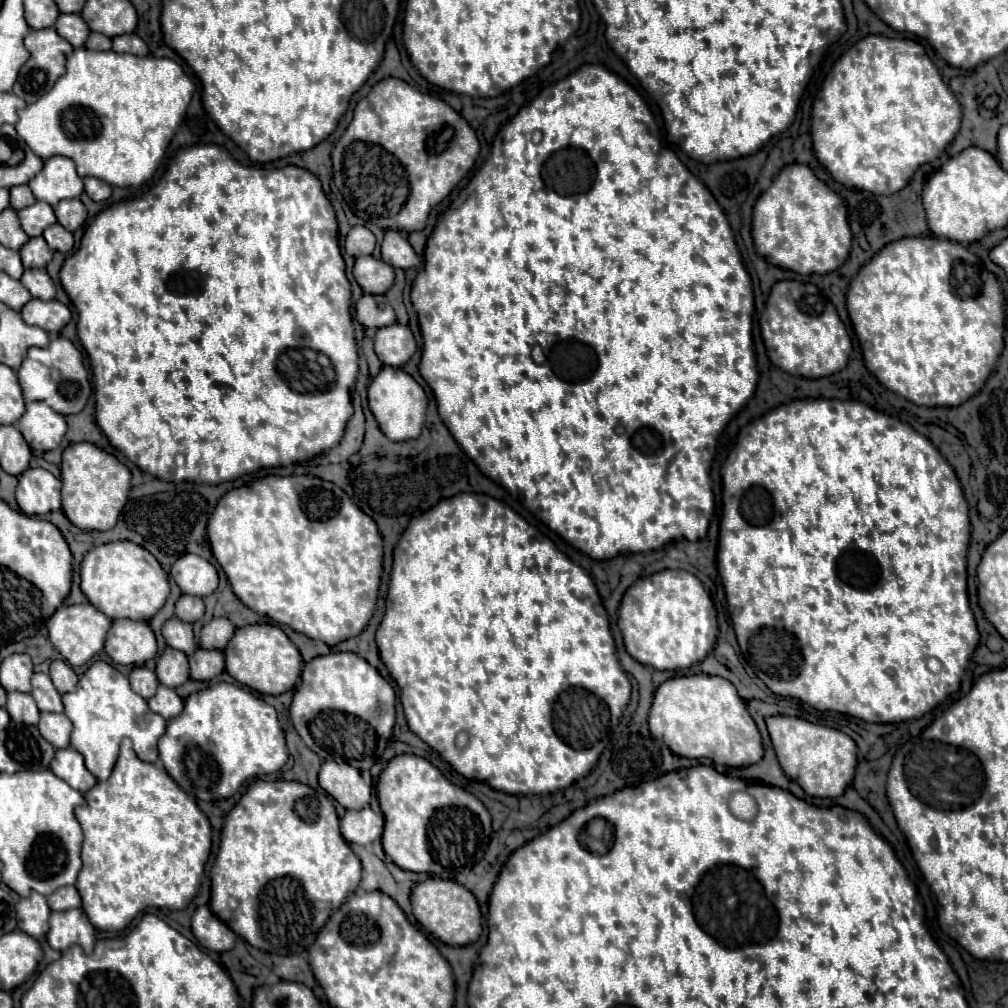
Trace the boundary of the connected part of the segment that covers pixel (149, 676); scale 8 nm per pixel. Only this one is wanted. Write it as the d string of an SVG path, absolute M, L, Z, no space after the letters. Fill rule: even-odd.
M145 666L133 668L133 672L129 674L129 680L131 680L131 688L133 688L137 694L141 694L145 700L151 698L151 696L155 694L157 686L159 686L155 672L149 670L149 668L145 668Z

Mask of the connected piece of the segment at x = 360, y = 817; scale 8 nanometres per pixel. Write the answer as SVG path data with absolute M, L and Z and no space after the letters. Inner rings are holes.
M369 806L361 810L347 810L341 818L341 834L353 844L371 844L383 834L383 816Z

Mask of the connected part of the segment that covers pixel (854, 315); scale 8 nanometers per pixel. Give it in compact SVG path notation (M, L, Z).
M925 236L925 238L899 238L897 242L889 242L889 246L883 246L851 280L851 286L847 292L847 310L849 310L849 318L853 322L855 334L861 342L867 370L871 374L875 374L885 388L901 394L903 398L907 398L919 406L959 406L961 402L969 400L973 394L977 394L977 390L981 390L981 386L989 378L989 374L991 374L991 370L993 370L993 366L995 366L995 362L1003 350L1005 314L1003 314L1001 284L999 284L997 276L981 264L979 256L969 246L953 242L953 240L945 240L945 238L937 238L937 236Z

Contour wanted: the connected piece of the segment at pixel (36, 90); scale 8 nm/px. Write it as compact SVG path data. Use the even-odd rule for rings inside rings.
M55 28L31 30L25 38L25 46L27 46L31 58L23 64L23 68L19 72L19 80L13 86L13 94L23 98L27 104L33 104L37 98L41 98L41 94L47 94L55 86L55 82L65 74L65 62L67 62L69 54L73 54L73 46L69 42L65 42L65 38L61 38Z

